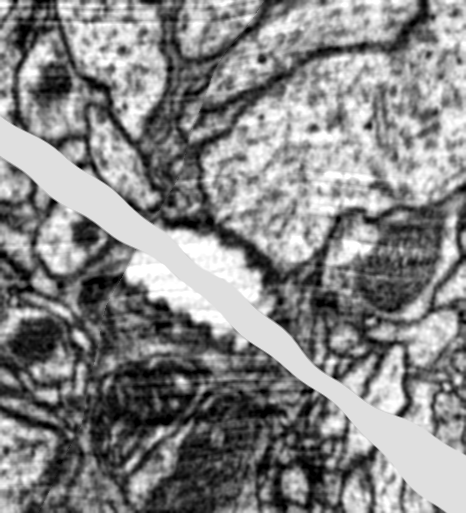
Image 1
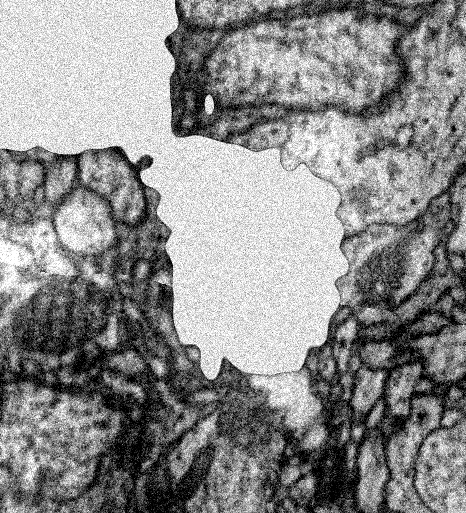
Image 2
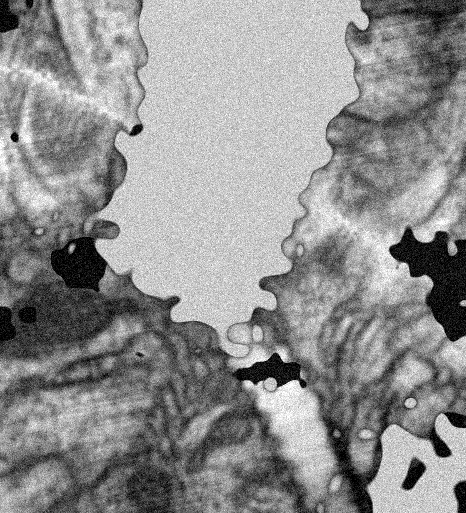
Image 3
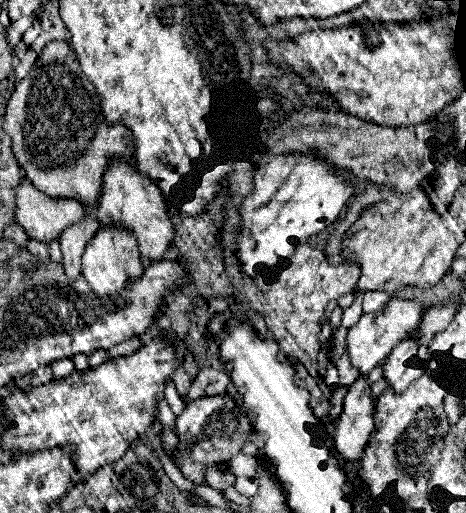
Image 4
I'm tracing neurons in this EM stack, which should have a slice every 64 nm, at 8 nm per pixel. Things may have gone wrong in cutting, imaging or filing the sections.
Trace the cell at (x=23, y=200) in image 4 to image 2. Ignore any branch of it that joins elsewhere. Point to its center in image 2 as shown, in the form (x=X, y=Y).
(x=20, y=180)

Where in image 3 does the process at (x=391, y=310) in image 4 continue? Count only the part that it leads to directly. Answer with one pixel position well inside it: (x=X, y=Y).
(x=373, y=356)

